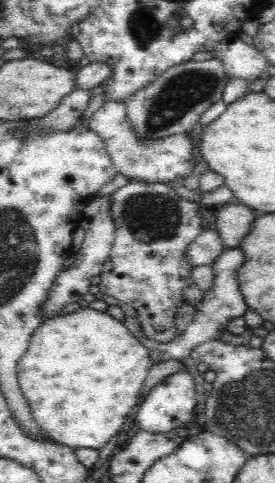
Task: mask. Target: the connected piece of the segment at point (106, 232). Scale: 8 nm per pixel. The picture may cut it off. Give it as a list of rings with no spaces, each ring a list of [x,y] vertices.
[[[95,197],[86,206],[83,212],[84,218],[81,222],[84,228],[84,240],[78,253],[73,254],[75,257],[72,268],[60,273],[54,284],[50,286],[46,300],[42,300],[42,310],[40,310],[40,320],[51,319],[62,314],[62,308],[67,304],[74,304],[82,299],[82,296],[89,290],[90,278],[99,275],[105,260],[110,256],[112,247],[117,243],[116,232],[112,217],[110,216],[110,205],[108,197]]]

